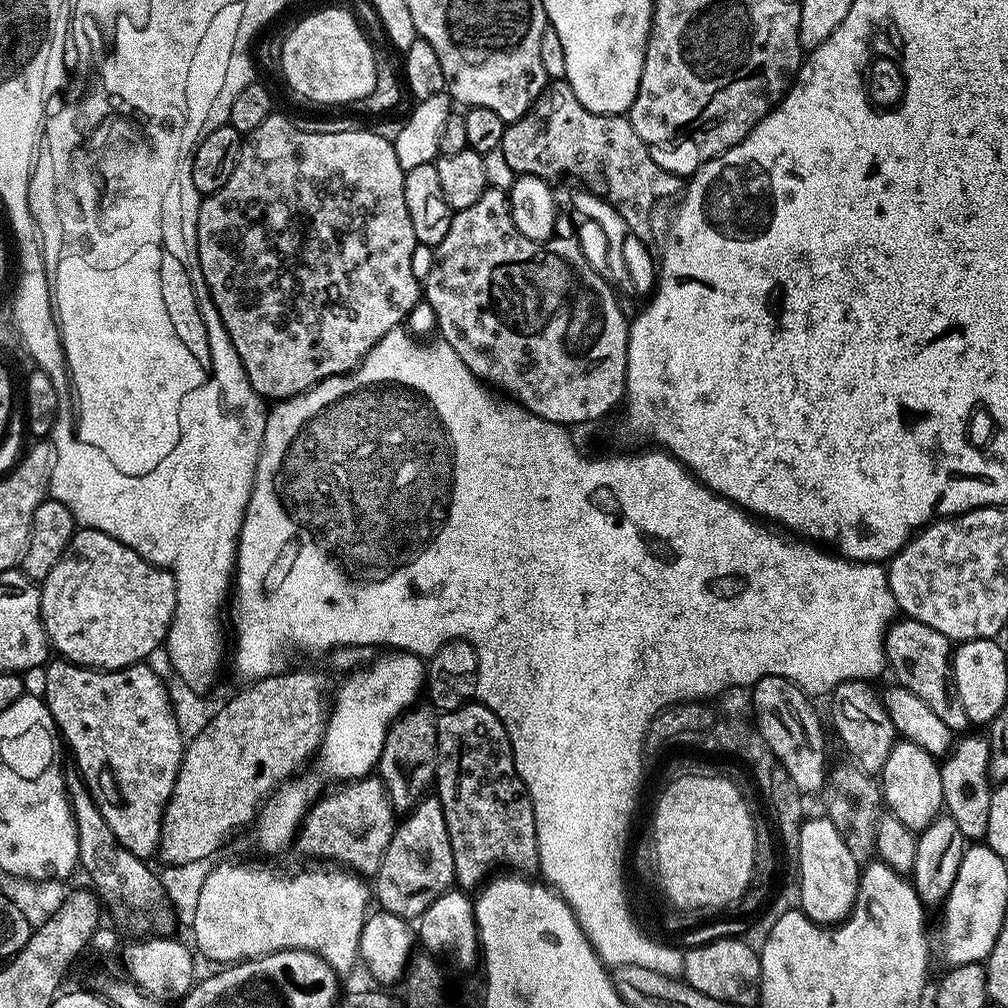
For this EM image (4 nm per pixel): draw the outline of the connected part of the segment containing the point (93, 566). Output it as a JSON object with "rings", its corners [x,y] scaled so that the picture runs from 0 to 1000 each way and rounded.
{"rings":[[[80,523],[71,529],[69,538],[65,542],[65,546],[62,550],[62,554],[58,554],[58,558],[54,558],[54,565],[50,565],[50,569],[46,569],[46,573],[39,580],[40,585],[40,612],[44,618],[44,627],[48,631],[49,640],[53,644],[56,643],[61,652],[74,659],[80,659],[86,663],[124,663],[130,659],[137,659],[148,654],[147,650],[154,645],[155,642],[162,640],[167,634],[167,623],[171,619],[171,615],[175,612],[175,575],[171,572],[171,568],[166,567],[164,563],[158,563],[156,560],[150,560],[145,554],[141,554],[133,546],[129,546],[129,542],[125,542],[121,538],[117,538],[113,534],[109,534],[109,530],[101,530],[101,526],[93,526],[92,524]]]}

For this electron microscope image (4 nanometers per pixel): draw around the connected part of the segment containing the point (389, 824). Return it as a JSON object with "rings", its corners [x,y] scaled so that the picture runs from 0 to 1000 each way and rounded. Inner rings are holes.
{"rings":[[[366,768],[358,771],[357,774],[342,774],[329,780],[329,783],[322,785],[311,797],[302,811],[296,828],[292,834],[292,841],[295,841],[302,849],[326,849],[326,854],[348,863],[358,870],[372,870],[375,859],[379,855],[379,847],[383,847],[383,839],[387,839],[387,831],[395,816],[394,811],[389,805],[389,798],[381,783],[376,769]]]}

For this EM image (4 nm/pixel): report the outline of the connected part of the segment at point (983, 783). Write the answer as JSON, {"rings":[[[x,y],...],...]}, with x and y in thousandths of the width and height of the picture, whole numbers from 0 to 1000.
{"rings":[[[956,728],[945,737],[939,750],[933,758],[935,768],[935,792],[937,806],[946,812],[950,823],[954,823],[957,834],[972,835],[978,827],[978,818],[982,812],[982,792],[986,775],[980,768],[982,760],[983,737],[972,730]]]}

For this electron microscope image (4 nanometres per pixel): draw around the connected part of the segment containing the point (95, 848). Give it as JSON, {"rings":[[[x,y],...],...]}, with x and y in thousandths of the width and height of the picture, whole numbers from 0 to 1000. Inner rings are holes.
{"rings":[[[67,764],[63,767],[63,782],[67,785],[67,795],[71,801],[71,811],[75,816],[77,827],[77,847],[79,848],[78,860],[83,861],[85,868],[91,872],[90,880],[104,894],[108,893],[135,921],[140,921],[140,926],[167,927],[173,921],[173,906],[170,900],[159,901],[164,892],[162,879],[159,877],[158,868],[146,861],[140,850],[129,847],[117,835],[109,817],[101,812],[101,806],[93,796],[89,784],[83,778],[78,766]]]}

